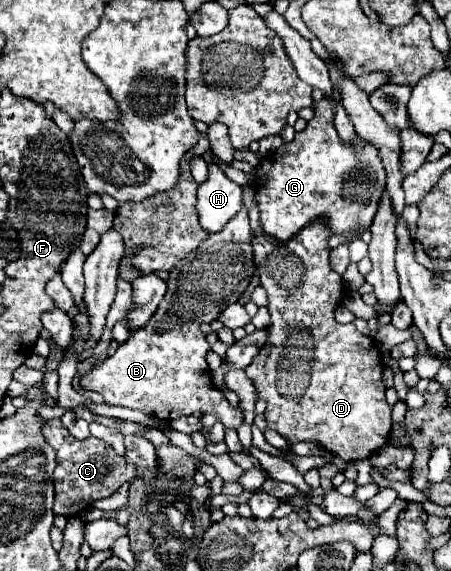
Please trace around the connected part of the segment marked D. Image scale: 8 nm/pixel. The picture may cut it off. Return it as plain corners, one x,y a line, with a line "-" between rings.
315,221
309,227
301,229
293,239
289,239
287,243
279,243
275,239
271,239
265,233
257,233
253,237
253,251
255,251
255,265
257,265
257,273
261,277
261,287
265,287
267,295
269,295
269,313
271,313
271,327
269,331
269,341
265,347
261,347
261,353
253,359
253,363
245,369
247,377
253,381
257,395
263,397
267,401
267,409
265,409
265,419
267,425
271,429
275,429
281,437
285,437
289,441
289,445
295,445
299,441
311,441
321,445
323,449
327,449
329,453
345,459
345,461
357,461
357,459
367,459
369,455
373,455
377,449
385,447
389,441
389,433
391,433
391,405
387,405
385,401
385,385
381,381
381,371
383,371
383,361
381,361
381,351
379,347
373,343
371,337
363,335
361,331
357,331
355,325
341,325
335,321
335,307
343,301
345,293
343,293
343,279
331,271
329,267
329,247
327,247
327,239
331,237
329,229
325,227
323,221

